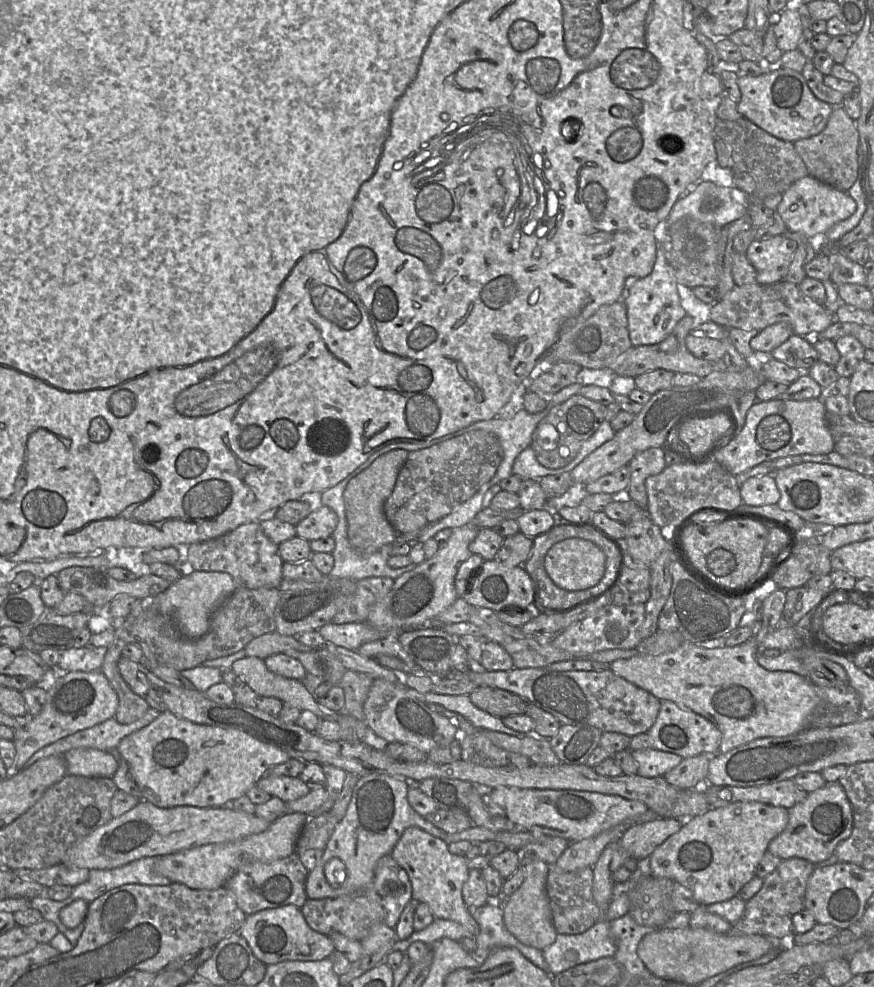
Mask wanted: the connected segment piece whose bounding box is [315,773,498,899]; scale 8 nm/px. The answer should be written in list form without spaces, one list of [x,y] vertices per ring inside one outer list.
[[[371,773],[359,776],[346,814],[336,825],[326,847],[322,850],[321,858],[323,868],[332,858],[339,858],[344,862],[348,873],[347,879],[338,888],[333,888],[325,878],[319,886],[316,885],[315,899],[338,898],[363,890],[372,882],[377,862],[383,856],[391,854],[402,833],[408,827],[421,828],[425,832],[442,839],[448,845],[463,840],[470,841],[472,844],[479,844],[495,839],[498,832],[474,824],[468,829],[454,834],[437,828],[410,806],[407,800],[408,786],[409,782],[404,778],[388,774]]]

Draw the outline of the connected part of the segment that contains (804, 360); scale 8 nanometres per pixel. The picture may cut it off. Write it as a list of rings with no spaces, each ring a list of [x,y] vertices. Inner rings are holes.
[[[794,333],[783,344],[772,350],[770,354],[774,359],[802,371],[808,371],[819,361],[811,338]]]

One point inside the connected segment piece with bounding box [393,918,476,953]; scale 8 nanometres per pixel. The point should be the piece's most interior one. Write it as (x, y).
(440, 928)

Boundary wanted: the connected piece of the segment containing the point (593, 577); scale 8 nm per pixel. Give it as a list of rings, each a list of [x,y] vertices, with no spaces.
[[[568,538],[548,550],[544,567],[558,587],[569,591],[586,590],[602,579],[605,555],[591,541]]]

